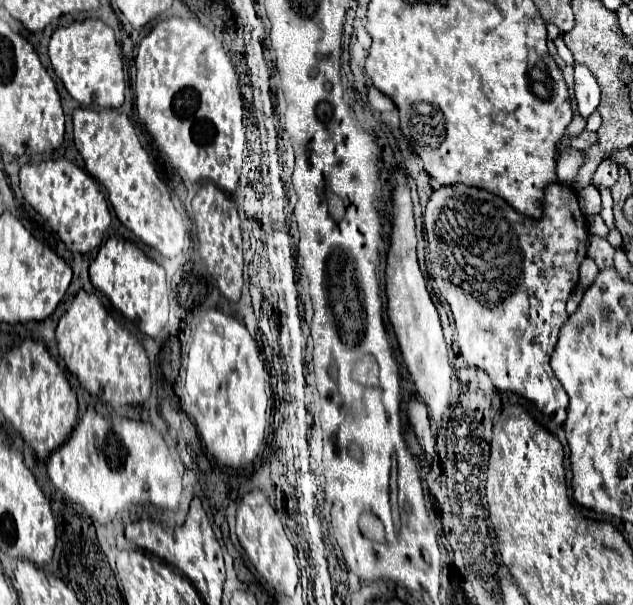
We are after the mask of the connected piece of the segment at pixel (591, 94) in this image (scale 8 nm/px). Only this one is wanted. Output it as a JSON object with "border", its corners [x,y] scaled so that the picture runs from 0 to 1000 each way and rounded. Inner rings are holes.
{"border":[[[923,107],[907,111],[907,137],[910,137],[913,183],[923,197],[929,197],[935,190],[935,183],[945,177],[948,144],[945,144],[938,124]]]}

